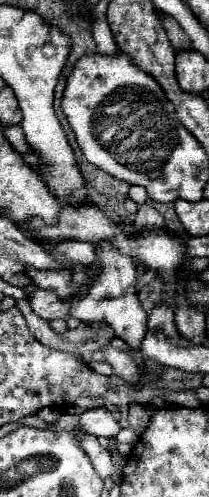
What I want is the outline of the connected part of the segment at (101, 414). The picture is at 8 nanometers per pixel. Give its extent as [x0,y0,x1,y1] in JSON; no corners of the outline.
[80,405,122,439]

